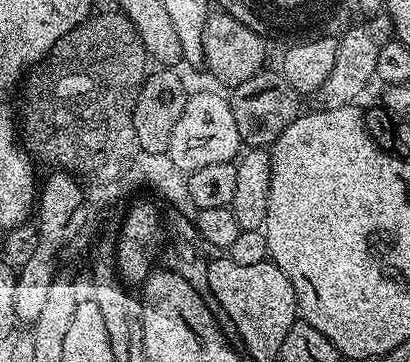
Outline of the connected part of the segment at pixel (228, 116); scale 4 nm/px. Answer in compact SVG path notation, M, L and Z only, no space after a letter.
M198 92L195 96L187 95L184 114L180 114L172 130L169 156L180 170L189 174L200 170L200 166L237 161L243 144L229 99L218 92Z

